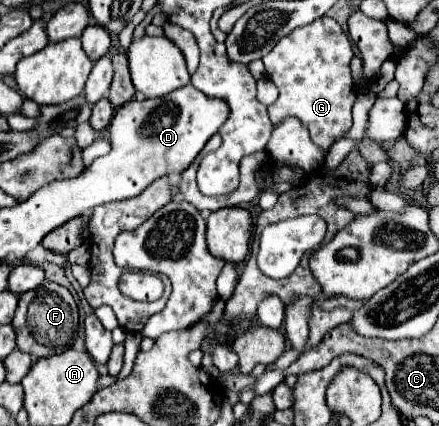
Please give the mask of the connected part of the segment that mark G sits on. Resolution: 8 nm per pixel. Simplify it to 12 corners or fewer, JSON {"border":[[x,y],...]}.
{"border":[[321,16],[263,56],[293,116],[325,150],[351,128],[357,86],[341,26]]}

